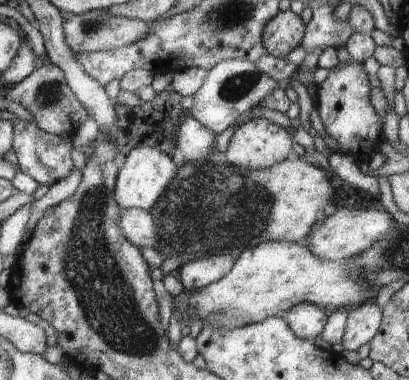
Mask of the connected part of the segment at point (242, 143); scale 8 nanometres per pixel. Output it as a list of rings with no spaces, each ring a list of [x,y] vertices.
[[[254,119],[238,126],[225,152],[226,162],[237,167],[265,169],[288,159],[292,138],[280,125]]]

